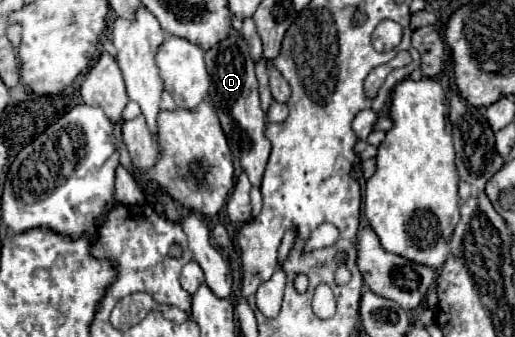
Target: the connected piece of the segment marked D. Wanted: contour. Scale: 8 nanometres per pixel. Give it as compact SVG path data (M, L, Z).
M231 31L227 39L219 41L215 47L205 51L205 63L211 77L209 99L215 105L215 111L219 115L219 121L229 141L229 147L233 151L233 157L239 161L239 165L247 173L251 185L259 187L265 165L269 161L271 145L265 137L265 113L259 107L255 63L249 55L249 47L237 31Z

